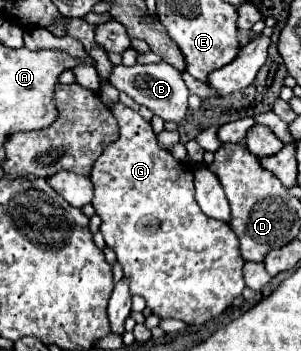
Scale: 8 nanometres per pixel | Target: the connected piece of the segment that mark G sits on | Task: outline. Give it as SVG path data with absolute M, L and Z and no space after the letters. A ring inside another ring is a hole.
M120 101L108 107L120 127L120 137L114 145L108 145L92 167L94 199L92 207L102 219L100 233L106 245L116 253L118 263L124 271L124 279L130 283L130 295L144 297L146 305L160 319L180 319L188 325L202 325L212 317L218 317L232 301L242 295L244 259L240 255L240 245L236 233L228 223L210 219L202 213L194 199L194 173L188 165L174 161L170 151L158 147L152 125L122 105Z

